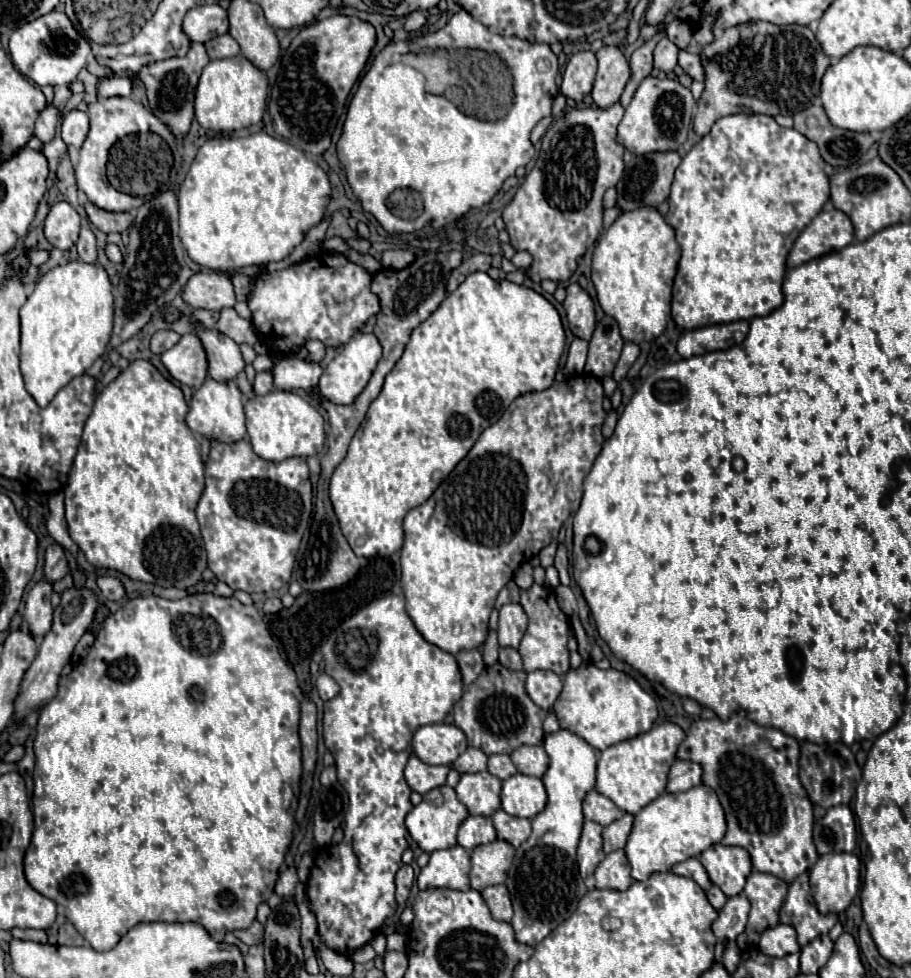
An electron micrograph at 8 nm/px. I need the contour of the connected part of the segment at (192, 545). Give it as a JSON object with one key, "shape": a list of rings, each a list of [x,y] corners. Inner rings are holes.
{"shape":[[[135,359],[129,363],[127,369],[123,369],[95,399],[93,411],[85,421],[85,429],[83,429],[83,437],[79,443],[79,451],[73,459],[71,471],[69,471],[69,481],[65,485],[65,519],[69,525],[69,535],[71,539],[79,545],[79,549],[85,553],[87,561],[97,565],[97,567],[107,567],[107,569],[117,569],[125,575],[129,575],[131,579],[139,579],[145,583],[155,583],[161,587],[191,587],[201,579],[203,569],[207,567],[207,555],[205,555],[205,547],[203,547],[203,539],[199,533],[199,523],[195,517],[195,505],[201,497],[201,491],[205,487],[203,481],[203,461],[201,461],[201,449],[197,439],[193,437],[191,429],[185,423],[185,415],[189,411],[189,405],[185,403],[183,391],[181,387],[177,387],[175,383],[171,383],[167,377],[163,377],[159,373],[157,367],[153,367],[151,361],[145,359]]]}

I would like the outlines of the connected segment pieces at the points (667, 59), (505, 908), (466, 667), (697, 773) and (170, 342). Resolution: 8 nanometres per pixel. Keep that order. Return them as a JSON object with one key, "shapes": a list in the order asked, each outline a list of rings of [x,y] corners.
{"shapes":[[[[663,37],[655,51],[653,51],[653,59],[655,59],[655,67],[659,67],[661,71],[673,71],[673,67],[677,65],[677,47],[675,43],[671,43],[667,37]]],[[[493,885],[481,891],[481,897],[485,899],[493,919],[497,921],[511,921],[513,917],[513,909],[511,909],[511,899],[507,893],[505,885]]],[[[471,649],[471,651],[459,651],[455,655],[457,663],[459,663],[459,669],[461,669],[461,675],[463,675],[463,685],[469,685],[485,667],[483,663],[483,657],[481,657],[481,651],[477,649]]],[[[677,759],[673,763],[673,767],[669,769],[669,779],[667,779],[667,791],[669,793],[687,791],[699,783],[701,783],[701,767],[697,763]]],[[[157,331],[151,339],[151,351],[157,355],[163,355],[165,351],[169,351],[171,347],[175,347],[179,343],[181,335],[177,335],[175,331]]]]}

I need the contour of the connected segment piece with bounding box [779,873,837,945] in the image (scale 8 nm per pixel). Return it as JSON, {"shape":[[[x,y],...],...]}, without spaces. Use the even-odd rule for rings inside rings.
{"shape":[[[803,873],[793,883],[789,883],[787,897],[779,915],[781,923],[791,925],[797,931],[799,945],[805,945],[821,935],[827,935],[837,921],[837,915],[819,915],[809,891],[809,873]]]}

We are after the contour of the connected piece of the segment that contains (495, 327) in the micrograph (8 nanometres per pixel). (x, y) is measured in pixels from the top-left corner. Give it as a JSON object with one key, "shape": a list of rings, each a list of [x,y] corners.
{"shape":[[[487,273],[467,275],[439,309],[413,329],[401,359],[385,377],[383,391],[371,403],[367,419],[355,433],[347,457],[331,477],[331,503],[353,553],[357,557],[387,557],[399,551],[407,511],[423,505],[433,495],[479,435],[503,415],[515,397],[553,385],[563,349],[561,317],[543,295],[507,279],[493,281]]]}

